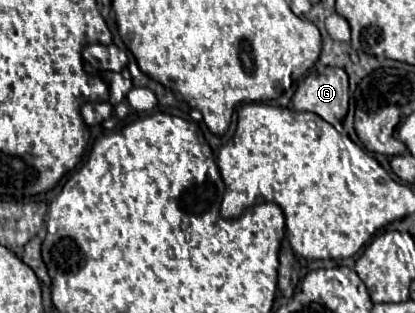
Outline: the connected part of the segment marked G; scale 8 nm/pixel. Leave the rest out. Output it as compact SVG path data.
M324 67L322 73L310 73L297 85L292 103L295 111L316 113L342 133L348 99L346 71L340 67Z

